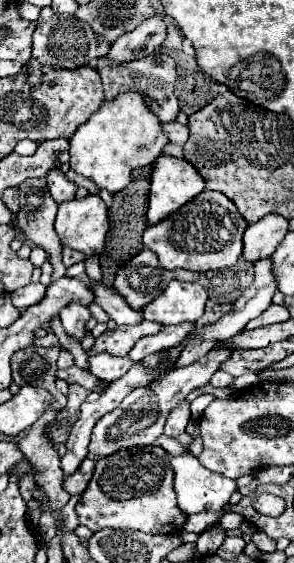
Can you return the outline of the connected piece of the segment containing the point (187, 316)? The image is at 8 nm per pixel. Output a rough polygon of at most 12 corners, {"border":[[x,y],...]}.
{"border":[[173,280],[143,308],[159,324],[197,322],[207,292]]}

